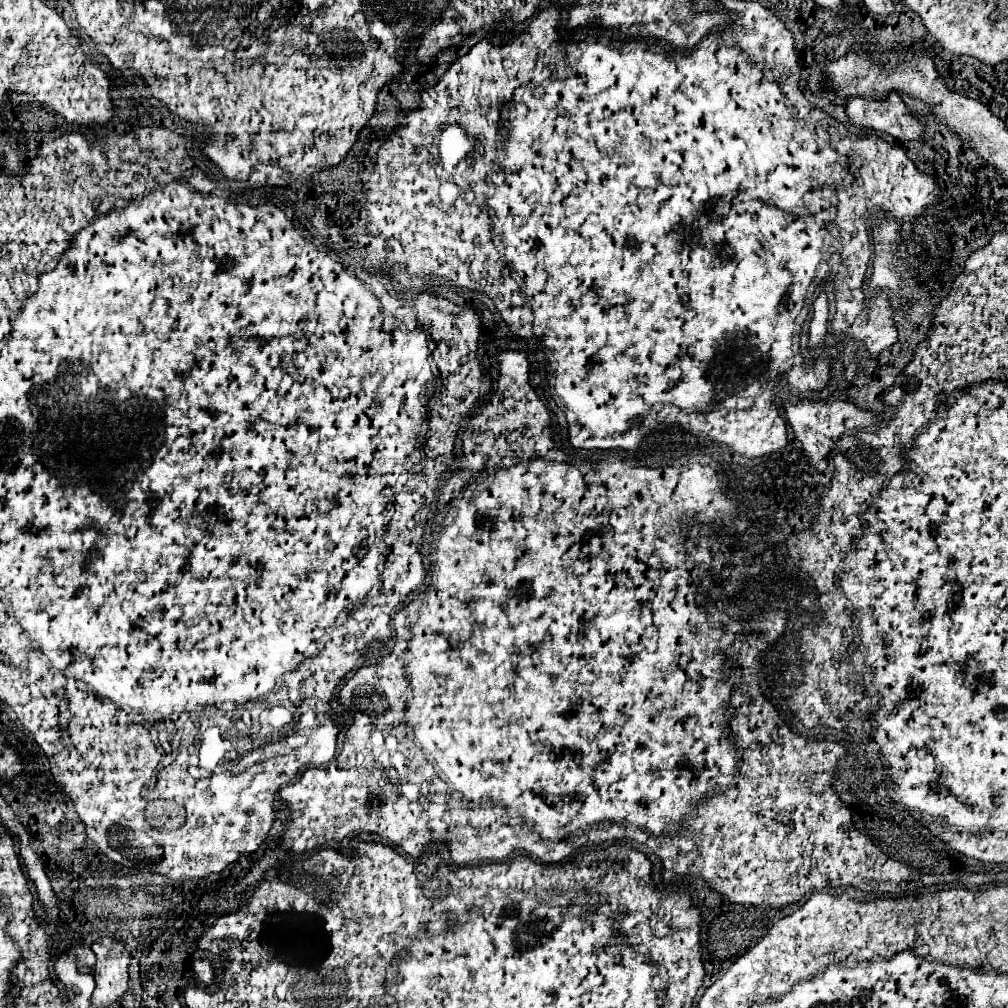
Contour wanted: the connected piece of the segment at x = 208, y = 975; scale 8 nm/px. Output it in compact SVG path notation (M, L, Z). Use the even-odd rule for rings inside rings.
M197 959L197 961L193 961L193 973L195 973L195 977L197 977L197 981L201 985L211 985L213 983L215 973L213 973L213 967L211 967L209 959Z

